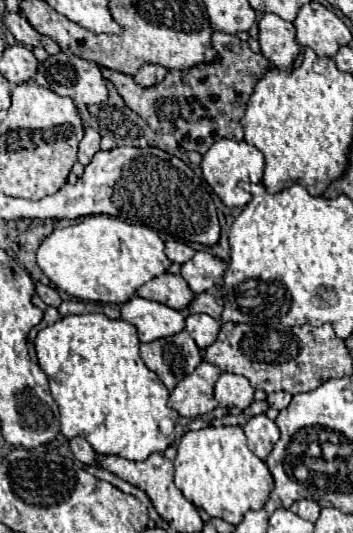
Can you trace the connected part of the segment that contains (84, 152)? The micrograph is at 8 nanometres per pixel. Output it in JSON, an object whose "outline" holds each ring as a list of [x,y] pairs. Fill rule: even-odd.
{"outline":[[[87,127],[79,143],[79,153],[77,153],[77,159],[81,165],[87,165],[93,159],[93,155],[99,151],[99,141],[101,141],[101,135],[95,129]]]}

